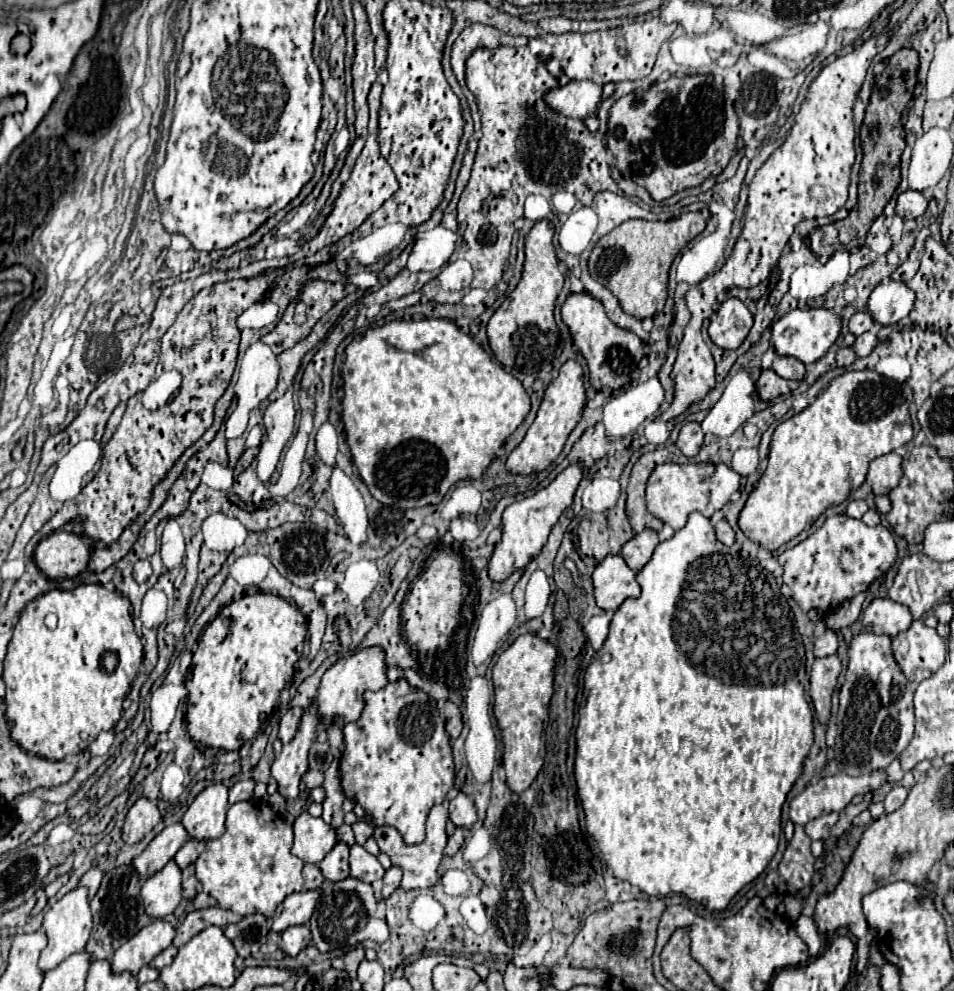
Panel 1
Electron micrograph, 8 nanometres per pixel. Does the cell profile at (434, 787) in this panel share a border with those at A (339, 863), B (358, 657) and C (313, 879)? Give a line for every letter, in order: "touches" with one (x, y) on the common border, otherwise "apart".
A: apart
B: touches (363, 704)
C: apart

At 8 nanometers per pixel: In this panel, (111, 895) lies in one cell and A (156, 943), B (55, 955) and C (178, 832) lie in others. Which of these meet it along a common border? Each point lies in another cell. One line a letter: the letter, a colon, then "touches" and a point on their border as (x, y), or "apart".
A: touches (129, 937)
B: touches (92, 923)
C: touches (137, 871)

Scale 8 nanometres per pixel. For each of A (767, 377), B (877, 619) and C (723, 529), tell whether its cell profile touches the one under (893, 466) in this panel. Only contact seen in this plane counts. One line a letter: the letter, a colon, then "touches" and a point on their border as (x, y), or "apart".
A: apart
B: apart
C: apart

